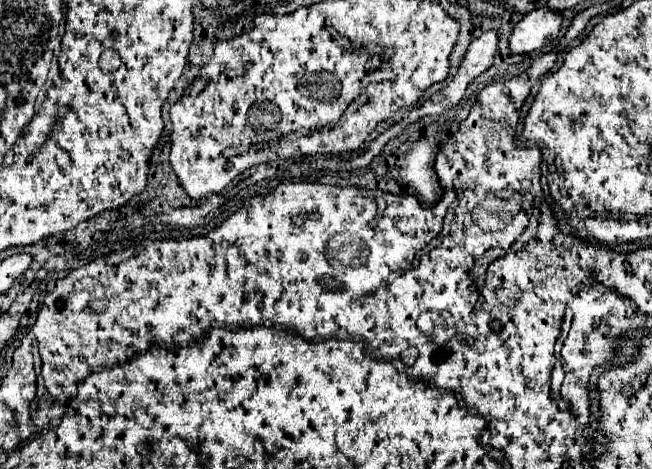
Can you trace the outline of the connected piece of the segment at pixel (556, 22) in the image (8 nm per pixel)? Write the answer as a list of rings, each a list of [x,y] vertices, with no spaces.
[[[547,7],[527,13],[509,37],[511,55],[523,55],[549,45],[561,27],[561,15]]]

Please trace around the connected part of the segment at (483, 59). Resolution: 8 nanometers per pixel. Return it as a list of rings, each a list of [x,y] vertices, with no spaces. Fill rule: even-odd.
[[[487,31],[481,37],[477,37],[475,41],[471,41],[451,83],[471,83],[471,79],[475,79],[483,71],[487,71],[493,65],[497,41],[499,39],[497,39],[495,31]]]

